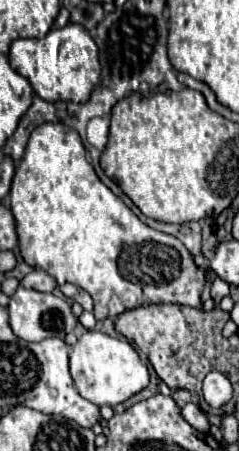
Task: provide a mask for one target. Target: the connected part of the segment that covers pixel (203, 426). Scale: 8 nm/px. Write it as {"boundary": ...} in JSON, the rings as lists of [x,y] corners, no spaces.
{"boundary":[[[185,404],[185,406],[181,408],[181,416],[183,416],[195,430],[199,430],[199,432],[209,432],[209,420],[205,418],[205,414],[201,412],[199,406],[195,406],[195,404]]]}

